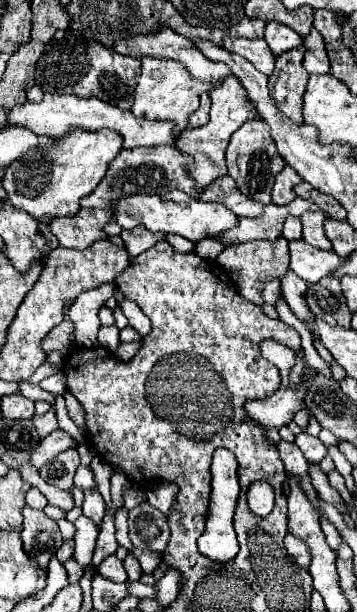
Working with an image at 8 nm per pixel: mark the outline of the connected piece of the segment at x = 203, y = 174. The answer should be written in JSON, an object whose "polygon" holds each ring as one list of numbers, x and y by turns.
{"polygon":[[229,75,223,81,223,87,211,91,209,97,213,101,213,105,211,105,211,121,207,125,203,125,203,127,195,127,195,129,189,127,189,129,185,129,179,135,179,141,177,141,177,149,183,151,183,153,193,155,193,159,195,159,195,163,189,169,189,173,197,181,199,189,207,187,213,179,227,175,225,149,227,149,227,143,229,143,231,135,245,123,245,119,257,119,259,117,257,107,253,105,253,101,249,101,249,95,245,93,243,85,233,75]]}

